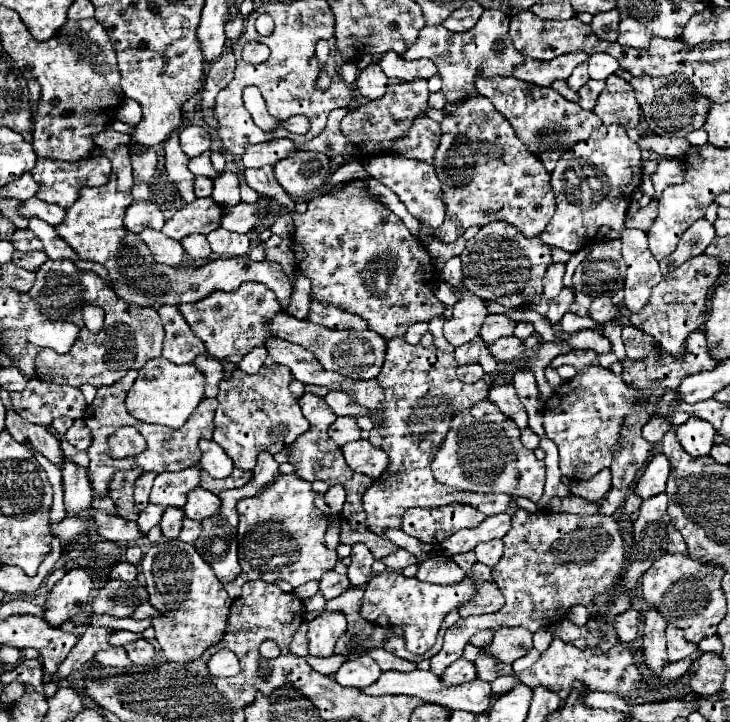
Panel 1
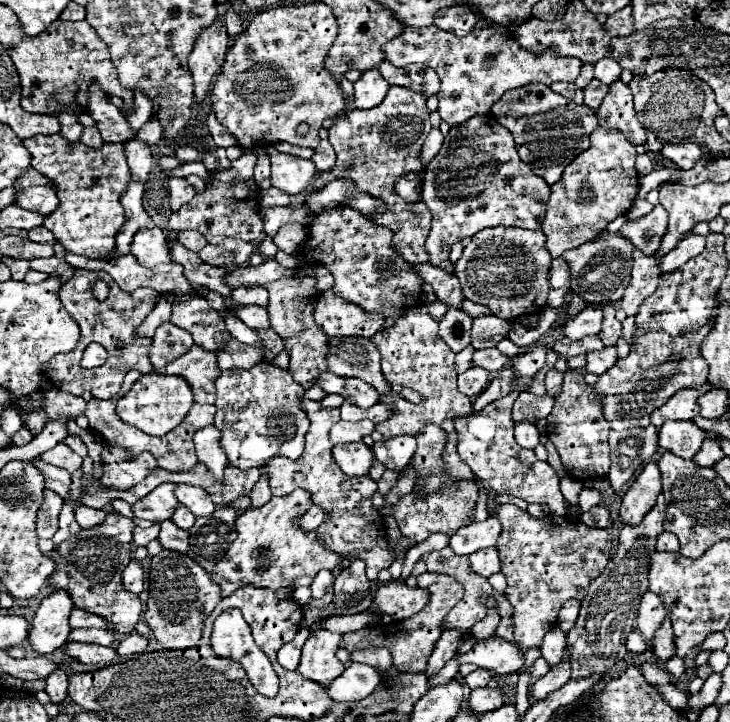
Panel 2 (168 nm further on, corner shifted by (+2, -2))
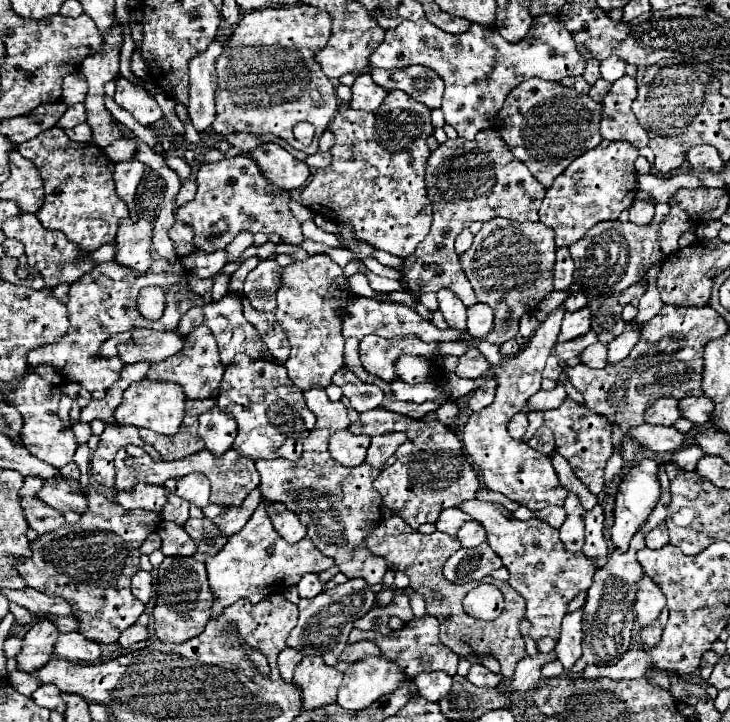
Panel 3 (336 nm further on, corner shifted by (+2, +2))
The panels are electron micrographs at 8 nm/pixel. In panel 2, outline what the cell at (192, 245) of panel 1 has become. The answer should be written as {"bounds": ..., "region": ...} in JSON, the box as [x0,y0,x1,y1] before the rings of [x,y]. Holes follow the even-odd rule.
{"bounds":[177,231,207,251],"region":[[[181,231],[179,235],[177,235],[177,241],[183,245],[183,247],[187,247],[189,251],[201,251],[205,245],[207,245],[207,241],[203,239],[203,235],[201,233],[197,233],[197,231]]]}

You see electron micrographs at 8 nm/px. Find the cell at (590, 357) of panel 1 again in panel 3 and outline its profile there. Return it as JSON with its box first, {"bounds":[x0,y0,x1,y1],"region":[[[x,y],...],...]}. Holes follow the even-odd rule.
{"bounds":[609,323,643,363],"region":[[[631,323],[631,325],[625,327],[625,331],[617,339],[613,339],[609,343],[609,363],[619,363],[631,353],[631,349],[637,343],[637,339],[641,337],[641,327],[643,325]]]}

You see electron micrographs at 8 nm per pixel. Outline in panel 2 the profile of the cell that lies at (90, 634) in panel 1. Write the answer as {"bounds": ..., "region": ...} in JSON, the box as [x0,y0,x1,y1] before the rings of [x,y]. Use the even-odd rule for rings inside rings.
{"bounds":[45,665,71,703],"region":[[[59,665],[57,671],[53,671],[53,675],[49,675],[45,691],[49,693],[51,701],[61,703],[67,697],[67,675],[69,675],[69,671],[71,671],[69,665]]]}

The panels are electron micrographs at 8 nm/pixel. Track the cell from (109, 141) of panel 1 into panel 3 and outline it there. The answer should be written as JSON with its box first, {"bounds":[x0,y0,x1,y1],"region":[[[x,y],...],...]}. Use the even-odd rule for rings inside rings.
{"bounds":[65,123,93,143],"region":[[[81,123],[73,129],[65,129],[65,135],[77,143],[91,143],[91,137],[93,137],[93,131],[89,131],[89,125],[87,123]]]}

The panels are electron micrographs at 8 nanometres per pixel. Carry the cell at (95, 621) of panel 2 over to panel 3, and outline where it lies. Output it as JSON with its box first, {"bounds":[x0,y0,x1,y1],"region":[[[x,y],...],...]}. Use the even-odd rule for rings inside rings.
{"bounds":[7,589,73,615],"region":[[[7,589],[7,599],[27,607],[33,613],[55,613],[55,615],[73,615],[71,605],[59,597],[47,597],[35,589]]]}

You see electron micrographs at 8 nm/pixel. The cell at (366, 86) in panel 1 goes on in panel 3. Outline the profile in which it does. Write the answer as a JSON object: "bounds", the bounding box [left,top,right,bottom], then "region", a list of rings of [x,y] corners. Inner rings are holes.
{"bounds":[349,73,387,111],"region":[[[363,73],[355,79],[351,93],[353,93],[353,97],[349,101],[349,107],[359,109],[359,111],[375,111],[387,95],[387,91],[383,87],[373,83],[369,73]]]}

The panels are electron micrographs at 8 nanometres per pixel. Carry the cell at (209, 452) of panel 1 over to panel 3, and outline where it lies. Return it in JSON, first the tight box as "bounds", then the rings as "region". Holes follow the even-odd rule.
{"bounds":[199,407,237,455],"region":[[[213,407],[211,411],[199,415],[199,435],[211,453],[223,455],[237,437],[237,423],[233,415]]]}

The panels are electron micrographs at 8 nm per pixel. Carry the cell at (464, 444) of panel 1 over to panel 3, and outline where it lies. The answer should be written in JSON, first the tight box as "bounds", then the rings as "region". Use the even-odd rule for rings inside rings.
{"bounds":[463,305,567,511],"region":[[[563,305],[553,309],[547,315],[547,319],[539,325],[539,329],[535,331],[533,339],[527,343],[527,347],[521,353],[517,353],[515,357],[503,359],[495,367],[495,377],[493,377],[497,381],[495,401],[489,407],[485,407],[483,411],[471,413],[469,421],[463,427],[465,449],[467,449],[469,457],[471,457],[471,461],[475,465],[479,465],[479,469],[483,471],[485,487],[491,489],[491,491],[503,493],[511,501],[515,501],[519,505],[525,505],[531,511],[539,511],[539,509],[543,509],[547,505],[565,503],[567,491],[559,485],[557,475],[555,475],[553,465],[551,465],[551,459],[547,455],[535,451],[527,443],[515,441],[507,433],[507,423],[517,411],[521,411],[525,407],[529,397],[539,391],[539,387],[541,387],[541,371],[545,367],[547,357],[553,351],[553,345],[557,343],[557,335],[559,335],[559,327],[561,327],[563,315],[565,315],[565,307]]]}

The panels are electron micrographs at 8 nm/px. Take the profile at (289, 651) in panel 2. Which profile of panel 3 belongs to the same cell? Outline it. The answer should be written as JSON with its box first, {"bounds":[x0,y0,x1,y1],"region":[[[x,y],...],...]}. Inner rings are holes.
{"bounds":[279,649,303,683],"region":[[[283,649],[281,655],[279,655],[279,673],[281,673],[281,679],[285,679],[287,683],[293,679],[293,671],[297,667],[297,663],[303,659],[303,653],[297,651],[297,649]]]}

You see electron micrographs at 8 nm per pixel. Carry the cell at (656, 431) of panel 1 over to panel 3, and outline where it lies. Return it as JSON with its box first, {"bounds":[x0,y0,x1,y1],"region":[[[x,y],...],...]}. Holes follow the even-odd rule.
{"bounds":[643,397,681,425],"region":[[[673,397],[657,399],[643,415],[645,423],[649,423],[649,425],[673,425],[679,417],[681,417],[681,413],[677,409],[677,399],[673,399]]]}

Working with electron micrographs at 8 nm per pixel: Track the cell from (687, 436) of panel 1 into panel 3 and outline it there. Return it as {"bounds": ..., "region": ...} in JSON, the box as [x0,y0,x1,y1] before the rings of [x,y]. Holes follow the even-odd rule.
{"bounds":[629,425,685,451],"region":[[[639,425],[629,431],[629,437],[635,439],[641,447],[651,451],[677,451],[685,445],[685,435],[673,427],[657,427],[657,425]]]}

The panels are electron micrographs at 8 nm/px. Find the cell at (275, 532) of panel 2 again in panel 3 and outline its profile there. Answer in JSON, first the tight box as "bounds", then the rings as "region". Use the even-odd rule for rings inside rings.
{"bounds":[205,501,333,619],"region":[[[263,501],[253,517],[247,521],[247,525],[229,537],[225,547],[215,555],[205,561],[207,571],[209,571],[209,587],[213,591],[213,607],[211,607],[211,619],[219,617],[225,607],[237,603],[239,599],[249,599],[249,603],[259,603],[271,591],[281,589],[281,585],[297,585],[299,579],[305,573],[321,573],[333,567],[333,559],[323,557],[321,551],[313,545],[313,541],[303,539],[295,545],[285,543],[275,531],[273,525],[267,517],[267,507],[269,501]],[[275,545],[275,555],[267,555],[267,547]]]}

